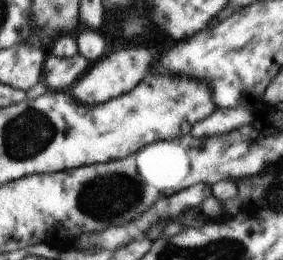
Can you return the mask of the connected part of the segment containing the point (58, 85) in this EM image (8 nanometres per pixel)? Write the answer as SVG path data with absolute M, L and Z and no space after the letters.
M79 53L74 58L49 55L42 79L50 90L66 92L66 89L70 89L80 79L80 75L88 71L88 65L90 63L80 57Z

